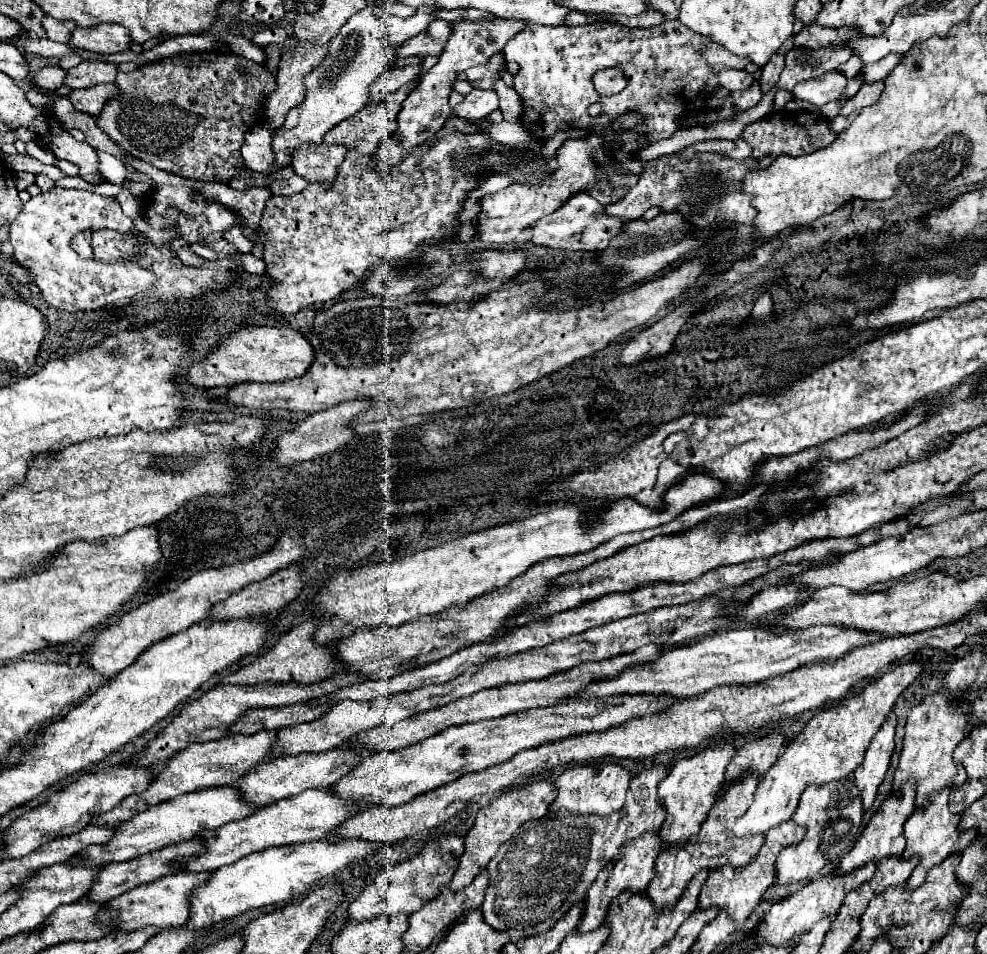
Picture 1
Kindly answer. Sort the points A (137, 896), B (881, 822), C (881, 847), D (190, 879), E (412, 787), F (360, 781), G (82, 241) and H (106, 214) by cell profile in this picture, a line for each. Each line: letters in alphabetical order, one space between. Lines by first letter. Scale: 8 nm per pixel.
A D
B C
E F
G
H

